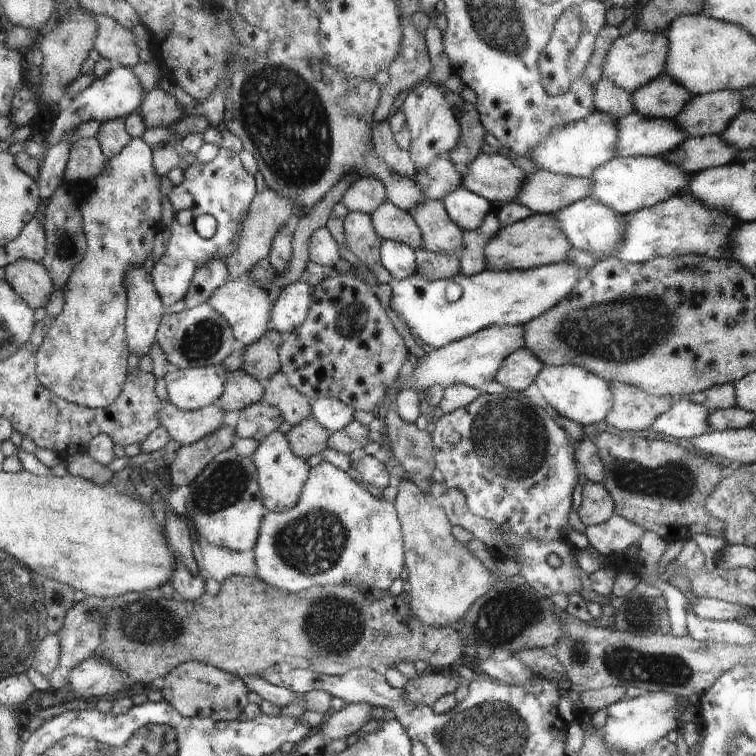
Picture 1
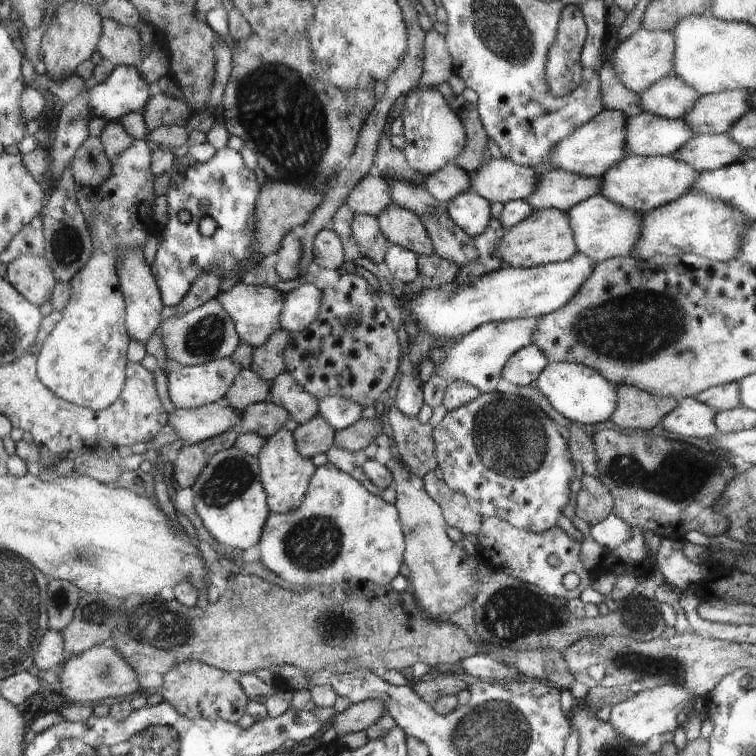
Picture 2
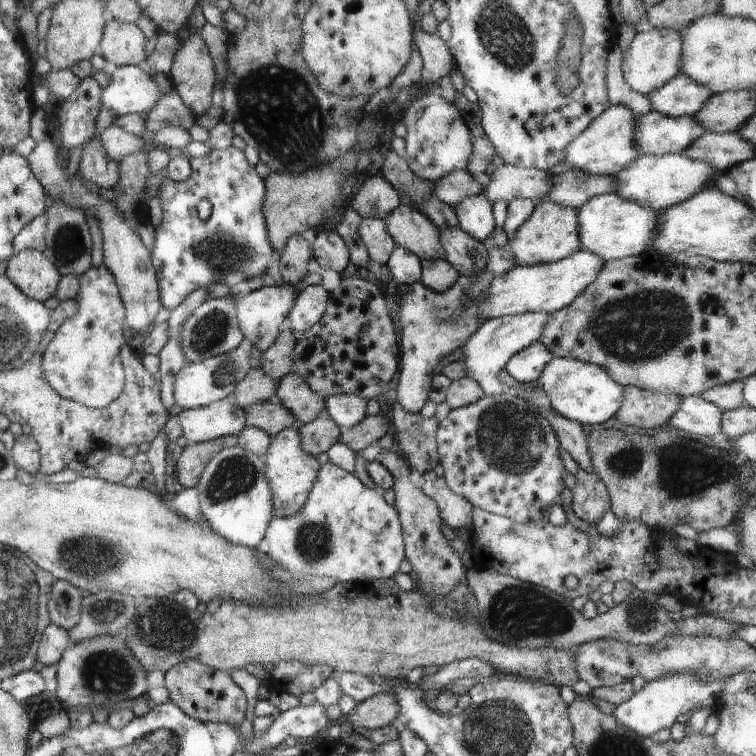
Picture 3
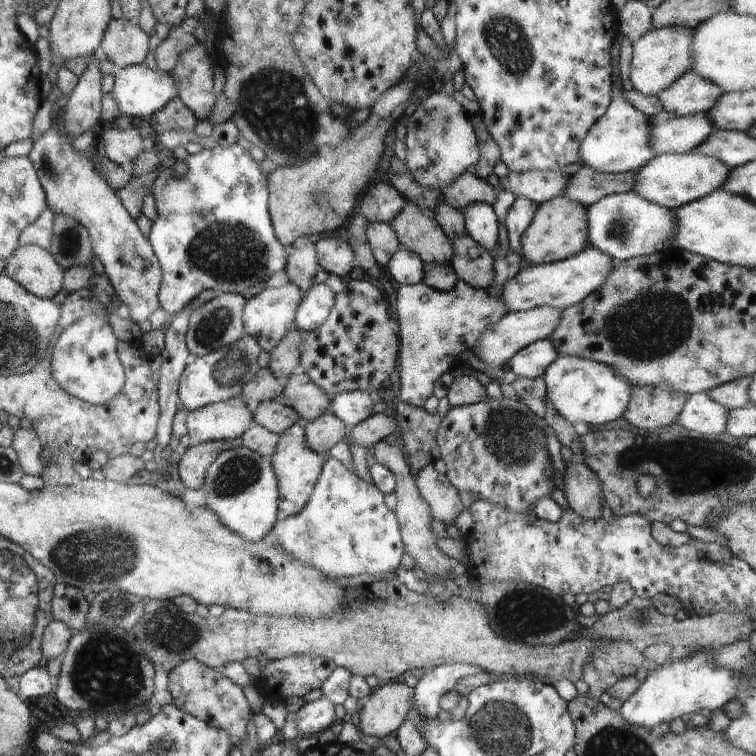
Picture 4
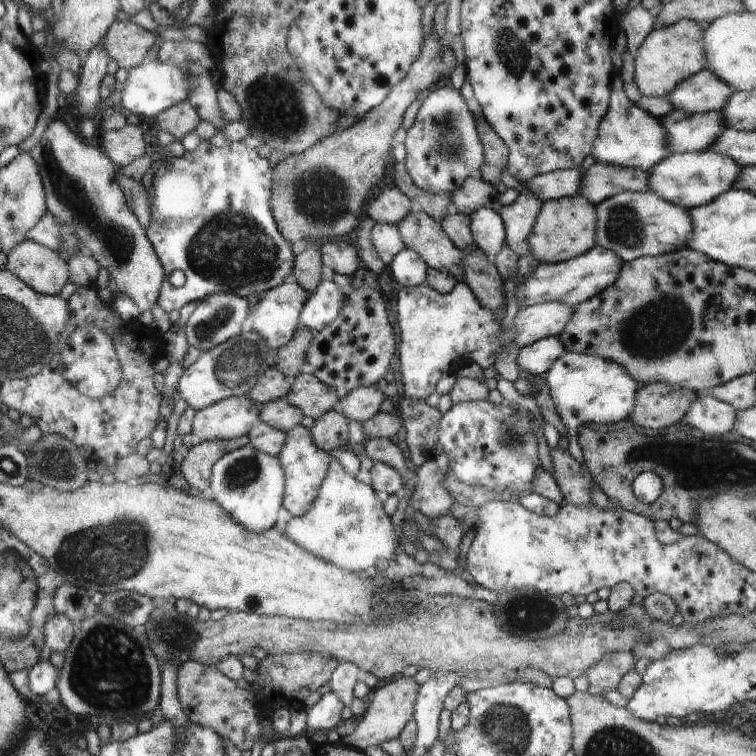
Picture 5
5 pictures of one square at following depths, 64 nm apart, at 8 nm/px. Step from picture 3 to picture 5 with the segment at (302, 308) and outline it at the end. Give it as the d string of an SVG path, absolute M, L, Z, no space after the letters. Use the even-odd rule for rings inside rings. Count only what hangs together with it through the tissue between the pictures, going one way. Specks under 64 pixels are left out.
M321 280L317 290L309 294L301 316L302 329L317 332L326 328L343 312L345 293L331 280Z

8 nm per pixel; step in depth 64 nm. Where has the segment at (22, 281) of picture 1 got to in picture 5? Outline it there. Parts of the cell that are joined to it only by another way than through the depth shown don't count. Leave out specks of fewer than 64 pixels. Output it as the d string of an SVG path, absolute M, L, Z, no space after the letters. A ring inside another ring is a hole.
M26 239L8 254L6 269L19 276L36 292L59 295L72 280L72 268L60 252Z

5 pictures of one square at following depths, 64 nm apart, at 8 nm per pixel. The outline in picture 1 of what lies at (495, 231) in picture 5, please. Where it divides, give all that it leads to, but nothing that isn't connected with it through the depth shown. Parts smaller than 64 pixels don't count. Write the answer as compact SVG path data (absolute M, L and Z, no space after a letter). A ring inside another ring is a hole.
M464 186L441 201L448 216L463 232L482 227L484 219L492 212L492 204L488 200Z

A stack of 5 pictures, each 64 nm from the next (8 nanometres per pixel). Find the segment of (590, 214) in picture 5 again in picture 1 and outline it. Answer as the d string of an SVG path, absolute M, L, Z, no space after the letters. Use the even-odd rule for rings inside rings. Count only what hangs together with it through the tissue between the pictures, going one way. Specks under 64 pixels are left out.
M532 213L527 219L510 226L501 226L500 232L486 244L487 270L528 270L542 265L564 263L571 255L573 245L567 233L556 224L551 214Z

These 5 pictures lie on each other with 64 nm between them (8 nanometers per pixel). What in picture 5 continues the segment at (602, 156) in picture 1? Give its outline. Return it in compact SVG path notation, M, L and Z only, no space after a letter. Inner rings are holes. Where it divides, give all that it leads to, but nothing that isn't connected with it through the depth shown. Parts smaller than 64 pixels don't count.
M620 74L614 77L611 90L611 111L599 126L599 138L592 148L592 157L596 163L622 166L622 168L638 168L651 171L672 154L671 134L664 128L660 118L644 112L626 97Z

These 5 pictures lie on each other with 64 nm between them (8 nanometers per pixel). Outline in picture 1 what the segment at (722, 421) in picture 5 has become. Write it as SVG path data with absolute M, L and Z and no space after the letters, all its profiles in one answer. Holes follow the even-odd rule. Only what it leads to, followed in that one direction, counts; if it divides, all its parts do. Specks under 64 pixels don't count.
M680 397L670 411L655 420L652 430L678 440L693 439L713 431L710 415L706 406L694 402L691 397Z

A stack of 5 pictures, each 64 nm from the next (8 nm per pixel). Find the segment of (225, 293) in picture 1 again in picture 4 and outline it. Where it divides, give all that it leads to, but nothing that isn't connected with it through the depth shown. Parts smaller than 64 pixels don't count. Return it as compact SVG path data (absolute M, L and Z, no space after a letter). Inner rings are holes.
M289 282L281 287L265 287L259 294L246 299L246 306L242 310L243 328L249 336L259 341L260 348L271 351L279 346L287 332L295 324L295 318L305 294L298 285Z

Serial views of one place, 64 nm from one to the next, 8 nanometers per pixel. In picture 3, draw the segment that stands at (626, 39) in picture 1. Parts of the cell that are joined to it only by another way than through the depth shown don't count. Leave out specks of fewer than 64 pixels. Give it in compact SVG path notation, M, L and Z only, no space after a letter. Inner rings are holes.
M653 28L647 33L639 32L628 50L622 54L624 80L632 90L652 94L678 76L684 66L684 35L675 29Z

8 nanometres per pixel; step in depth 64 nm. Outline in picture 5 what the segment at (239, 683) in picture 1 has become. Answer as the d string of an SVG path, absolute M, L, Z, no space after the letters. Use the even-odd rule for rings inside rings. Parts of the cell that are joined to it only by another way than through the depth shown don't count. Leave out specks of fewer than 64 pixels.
M318 651L298 652L287 656L258 655L257 676L250 682L249 689L243 689L236 682L213 665L205 665L196 661L182 663L178 667L178 700L184 708L184 714L192 724L201 724L230 740L241 750L250 750L258 740L268 744L276 733L270 714L276 708L289 710L306 710L304 696L312 694L320 686L329 682L332 672L339 666L339 661L327 653ZM260 720L268 720L270 728L260 725Z

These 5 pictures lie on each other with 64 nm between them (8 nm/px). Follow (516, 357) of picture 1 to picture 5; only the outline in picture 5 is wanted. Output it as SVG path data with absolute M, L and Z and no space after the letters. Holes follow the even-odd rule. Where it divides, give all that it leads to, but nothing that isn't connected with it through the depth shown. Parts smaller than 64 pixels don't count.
M557 336L536 340L518 352L518 368L532 376L545 376L566 351L567 346Z

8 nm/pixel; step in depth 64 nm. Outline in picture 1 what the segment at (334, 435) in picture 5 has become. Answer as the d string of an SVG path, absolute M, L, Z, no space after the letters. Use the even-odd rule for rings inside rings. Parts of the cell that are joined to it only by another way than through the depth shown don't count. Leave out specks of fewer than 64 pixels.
M308 418L288 430L286 437L295 455L308 460L314 454L321 454L327 448L330 432L322 428L314 418Z

